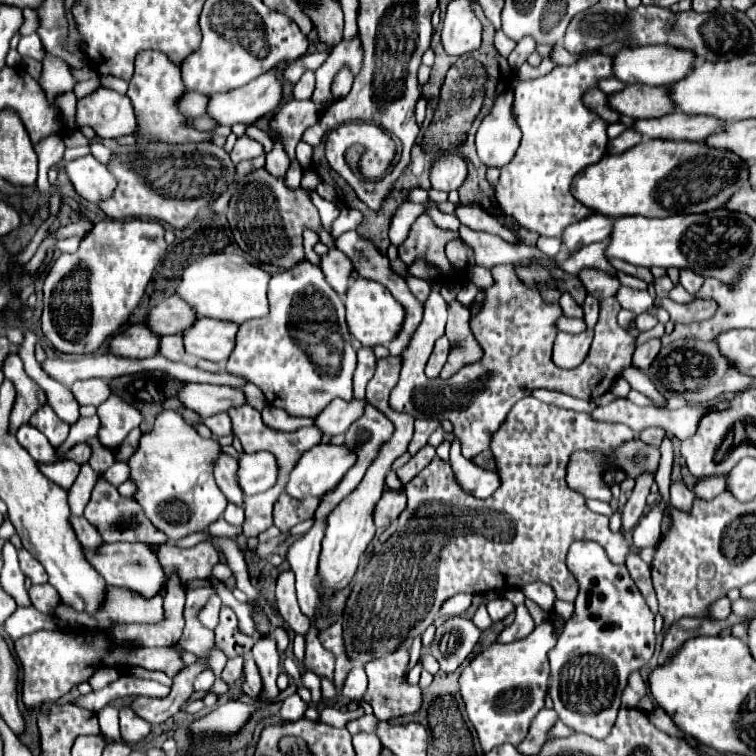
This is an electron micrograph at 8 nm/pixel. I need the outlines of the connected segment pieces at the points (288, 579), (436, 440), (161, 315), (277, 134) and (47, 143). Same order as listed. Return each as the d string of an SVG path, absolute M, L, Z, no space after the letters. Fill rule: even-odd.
M284 570L276 578L276 606L280 616L296 634L306 634L310 620L300 612L295 590L295 575Z
M440 426L432 436L430 436L430 446L434 446L434 448L438 448L442 442L450 442L452 444L452 440L454 440L454 436L452 434L446 434L446 430Z
M170 296L148 310L144 324L158 336L168 336L180 334L184 328L188 328L188 324L192 324L192 320L194 314L188 304L184 304L184 300L178 296Z
M290 100L274 112L268 122L268 130L274 132L274 138L282 140L286 146L286 154L294 160L294 148L300 142L300 136L306 128L310 128L318 118L316 104L312 100Z
M50 134L46 136L44 140L36 142L34 146L36 154L38 154L38 190L44 192L44 194L51 193L51 185L48 182L48 170L56 164L62 164L64 160L64 142L62 142L62 136L58 134Z

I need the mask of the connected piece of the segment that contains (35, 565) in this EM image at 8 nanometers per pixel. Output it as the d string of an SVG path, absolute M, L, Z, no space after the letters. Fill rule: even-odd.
M24 548L18 550L18 560L20 560L22 572L24 572L34 584L44 584L44 582L48 580L46 572L44 572L44 566L42 566L30 552L26 552Z

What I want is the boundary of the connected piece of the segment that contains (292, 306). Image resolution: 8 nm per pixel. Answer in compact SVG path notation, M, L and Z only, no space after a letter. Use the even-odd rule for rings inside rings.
M300 260L294 268L274 274L268 284L268 302L268 316L240 324L236 346L228 358L226 370L236 376L248 378L264 392L266 400L272 406L286 410L290 416L316 418L334 398L352 400L356 352L352 348L350 332L344 320L344 304L334 288L324 280L322 270L310 260Z

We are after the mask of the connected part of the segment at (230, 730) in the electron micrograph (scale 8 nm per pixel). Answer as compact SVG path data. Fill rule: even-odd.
M226 702L216 706L210 714L202 716L200 720L194 720L192 732L196 736L202 736L204 732L220 732L220 734L234 734L240 730L248 716L258 710L258 706L252 704L240 704L240 702Z

